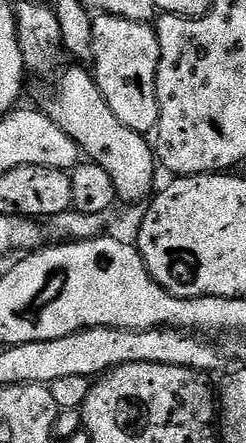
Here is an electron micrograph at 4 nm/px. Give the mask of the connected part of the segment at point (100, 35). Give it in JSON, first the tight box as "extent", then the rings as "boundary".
{"extent":[92,16,160,134],"boundary":[[[94,16],[92,26],[94,50],[92,53],[92,75],[100,86],[100,94],[112,106],[112,114],[128,126],[150,134],[158,127],[158,99],[156,98],[156,74],[160,62],[158,33],[149,23],[132,22],[123,16]]]}

